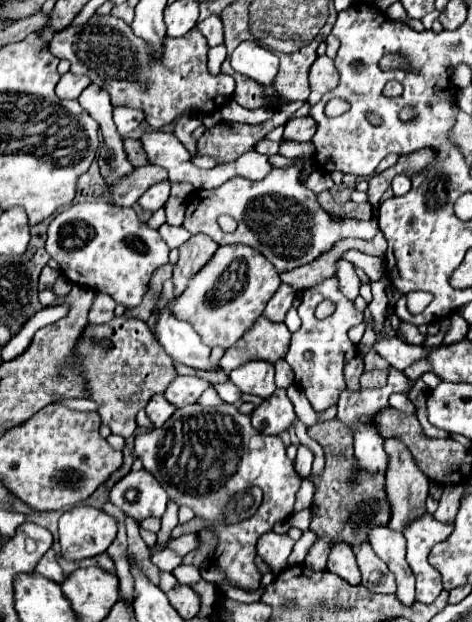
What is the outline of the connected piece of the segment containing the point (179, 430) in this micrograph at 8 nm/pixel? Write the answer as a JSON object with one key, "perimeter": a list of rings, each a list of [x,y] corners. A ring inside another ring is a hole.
{"perimeter":[[[193,403],[193,405],[187,405],[183,409],[177,409],[175,415],[171,419],[167,419],[167,423],[163,427],[153,429],[153,431],[143,433],[143,435],[137,435],[135,437],[135,453],[143,461],[143,467],[149,473],[153,473],[155,479],[163,485],[163,489],[169,493],[169,499],[173,499],[177,505],[191,507],[195,511],[195,515],[205,519],[205,521],[217,521],[221,515],[221,509],[237,491],[245,491],[253,485],[257,485],[263,491],[263,503],[251,519],[241,521],[239,525],[215,525],[215,527],[211,527],[219,535],[219,545],[215,549],[215,563],[227,575],[223,579],[223,583],[233,581],[233,583],[247,587],[249,591],[255,589],[261,581],[261,573],[255,567],[255,555],[257,555],[255,543],[263,533],[271,531],[277,521],[289,519],[289,515],[293,513],[295,495],[301,487],[301,477],[295,471],[293,463],[287,459],[285,445],[283,445],[281,437],[279,435],[265,437],[265,435],[257,433],[251,427],[251,419],[247,415],[239,413],[239,409],[235,405],[223,403],[219,407],[201,407],[201,405]]]}

